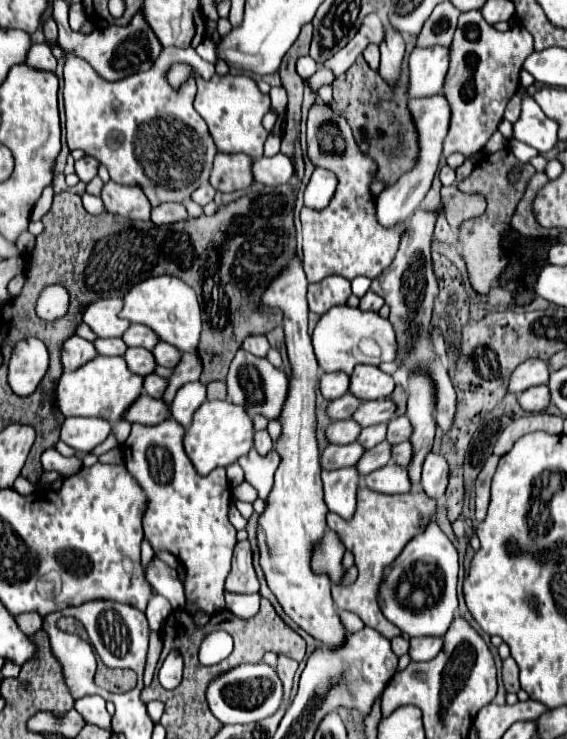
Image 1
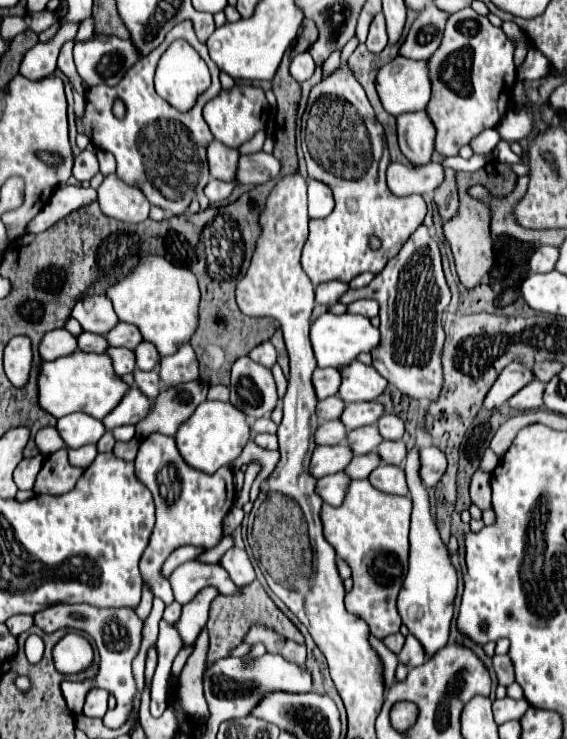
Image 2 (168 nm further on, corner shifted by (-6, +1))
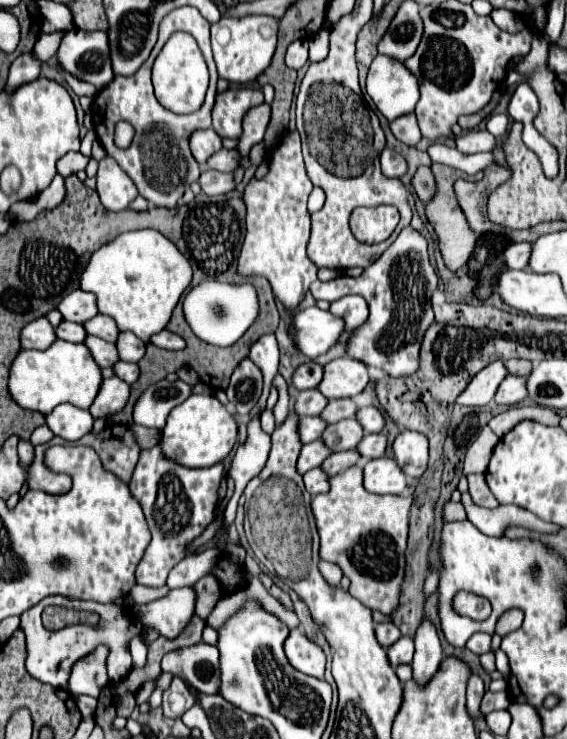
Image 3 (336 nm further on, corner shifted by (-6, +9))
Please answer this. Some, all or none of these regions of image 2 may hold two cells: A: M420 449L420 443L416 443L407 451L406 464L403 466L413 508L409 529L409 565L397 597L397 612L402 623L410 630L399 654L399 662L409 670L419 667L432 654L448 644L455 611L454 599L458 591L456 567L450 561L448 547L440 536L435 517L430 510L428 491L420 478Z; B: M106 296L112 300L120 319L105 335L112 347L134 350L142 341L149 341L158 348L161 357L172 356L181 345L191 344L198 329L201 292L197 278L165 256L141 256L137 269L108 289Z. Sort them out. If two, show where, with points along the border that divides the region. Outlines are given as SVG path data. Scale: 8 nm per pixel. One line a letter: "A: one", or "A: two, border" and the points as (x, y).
A: two, border (410, 634), (423, 647), (427, 657)
B: two, border (120, 322), (124, 321), (133, 324), (144, 340)

